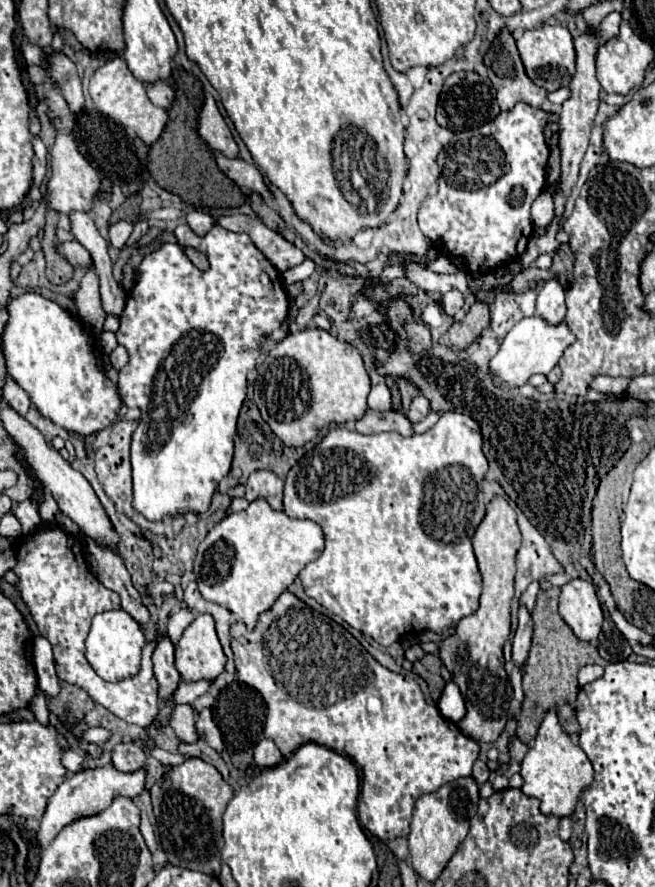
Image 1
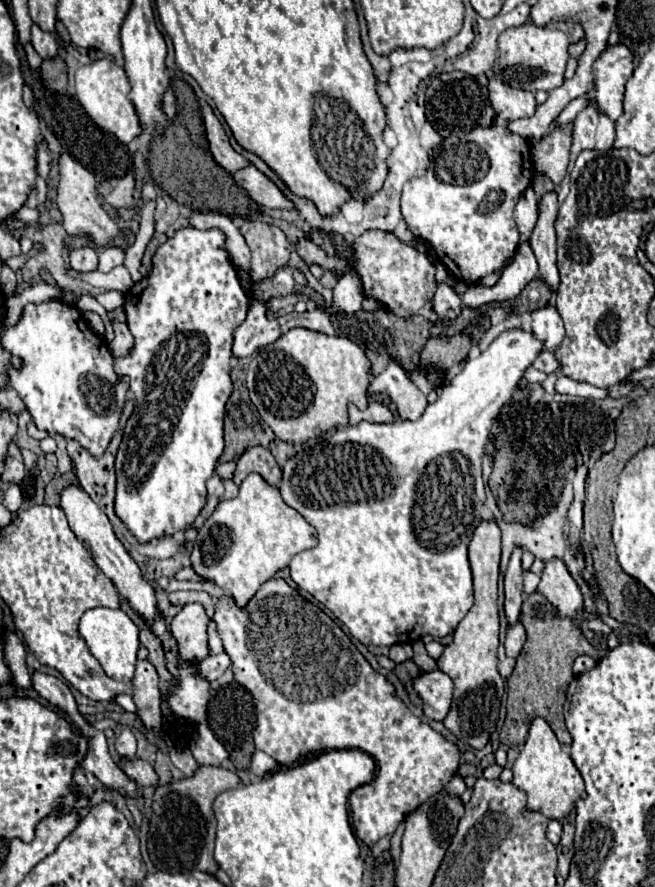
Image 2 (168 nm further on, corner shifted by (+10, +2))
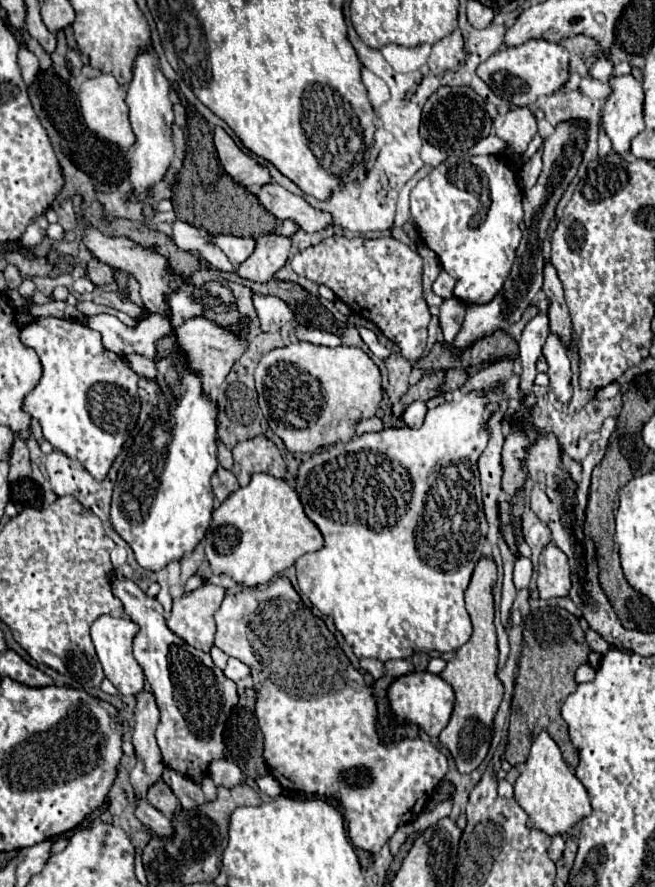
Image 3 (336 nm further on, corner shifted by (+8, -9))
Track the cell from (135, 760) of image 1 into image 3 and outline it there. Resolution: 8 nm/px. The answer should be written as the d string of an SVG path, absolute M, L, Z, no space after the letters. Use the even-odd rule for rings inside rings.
M158 781L148 789L146 801L150 805L158 807L158 811L162 811L164 815L172 815L178 809L178 799L174 797L172 789L164 781Z

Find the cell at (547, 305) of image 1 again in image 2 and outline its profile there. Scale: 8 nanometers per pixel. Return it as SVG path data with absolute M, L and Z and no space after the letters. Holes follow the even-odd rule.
M546 306L532 312L532 332L538 340L544 342L548 352L554 352L564 338L564 324L556 308Z

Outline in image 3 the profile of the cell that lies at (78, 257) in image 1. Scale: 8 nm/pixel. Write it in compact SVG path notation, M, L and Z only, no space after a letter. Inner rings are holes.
M92 259L88 263L86 271L88 271L90 281L96 283L96 285L104 285L104 283L112 283L114 281L114 269L110 265L98 261L98 259Z

